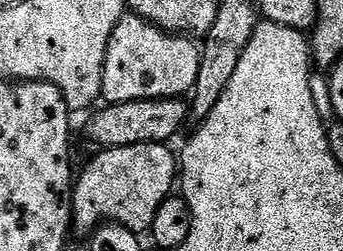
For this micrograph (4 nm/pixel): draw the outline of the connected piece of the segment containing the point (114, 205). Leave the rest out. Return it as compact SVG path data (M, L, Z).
M138 143L128 147L109 147L98 152L99 156L84 169L78 172L71 192L71 209L73 227L79 231L94 232L95 228L108 223L119 223L136 233L150 232L153 217L157 217L157 209L173 194L177 183L177 155L165 143Z

